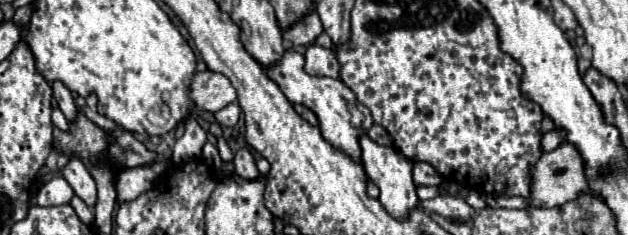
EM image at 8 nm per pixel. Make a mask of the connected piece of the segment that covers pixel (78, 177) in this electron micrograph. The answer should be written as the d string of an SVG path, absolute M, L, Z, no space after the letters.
M70 158L60 174L72 186L74 194L78 198L82 198L90 208L94 208L94 204L96 204L96 184L94 184L94 178L90 176L86 164L80 158Z

